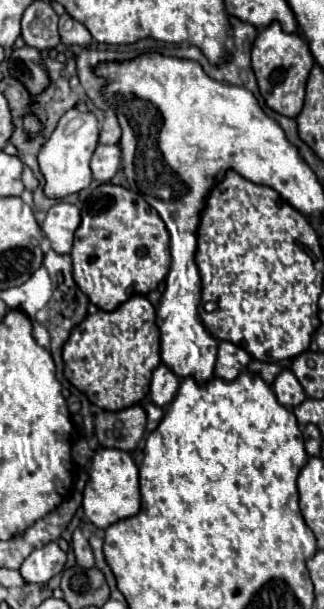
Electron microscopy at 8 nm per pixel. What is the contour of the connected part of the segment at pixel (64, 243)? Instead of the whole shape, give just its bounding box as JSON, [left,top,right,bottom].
[42,202,80,254]

